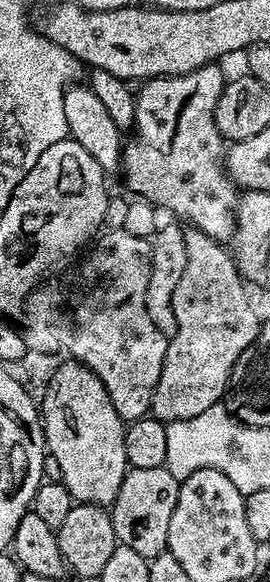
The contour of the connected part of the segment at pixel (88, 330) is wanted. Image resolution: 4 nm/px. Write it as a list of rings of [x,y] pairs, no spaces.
[[[109,229],[106,234],[104,239],[101,237],[91,247],[92,255],[84,262],[84,271],[80,274],[80,295],[70,306],[66,350],[72,353],[69,355],[75,361],[90,368],[90,372],[102,380],[102,388],[106,388],[110,404],[114,404],[118,416],[125,423],[137,422],[151,411],[154,388],[158,388],[158,376],[162,376],[162,360],[166,356],[168,338],[160,325],[164,322],[168,298],[160,287],[161,279],[152,263],[151,241],[142,236],[132,236],[124,229]]]

